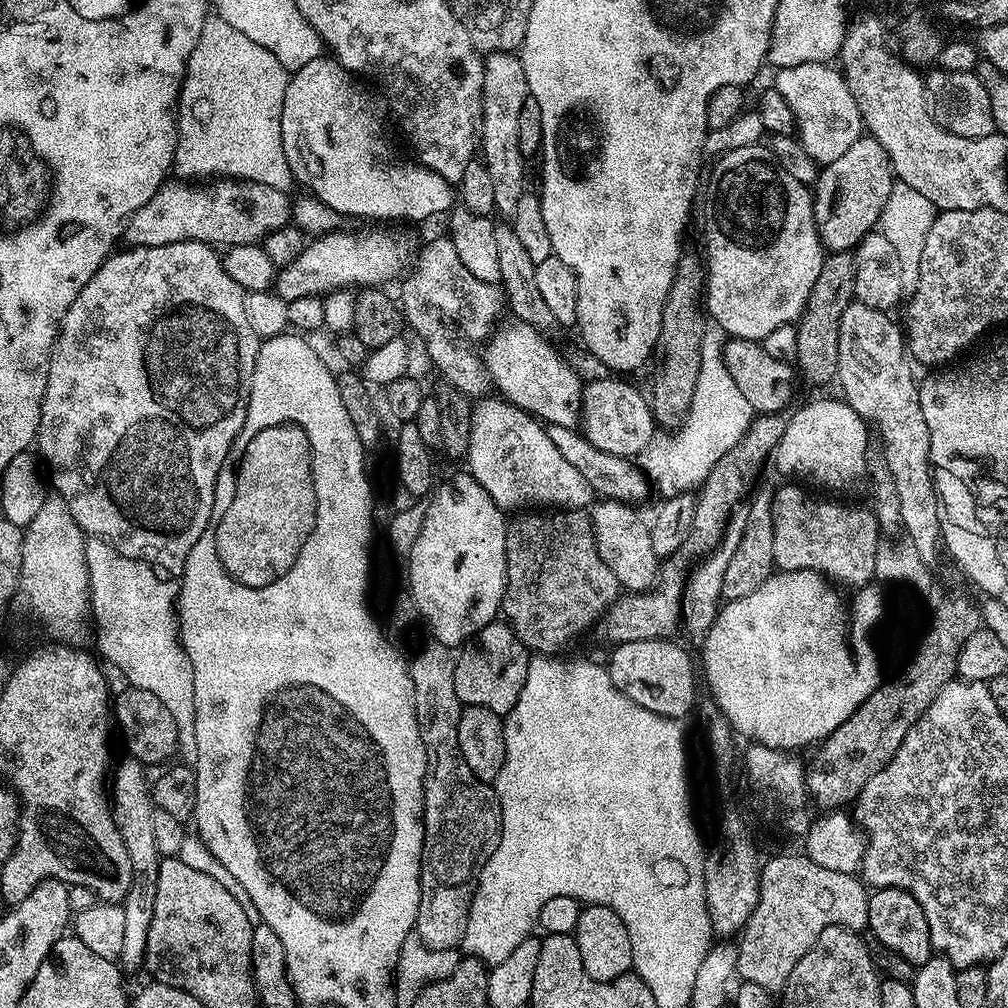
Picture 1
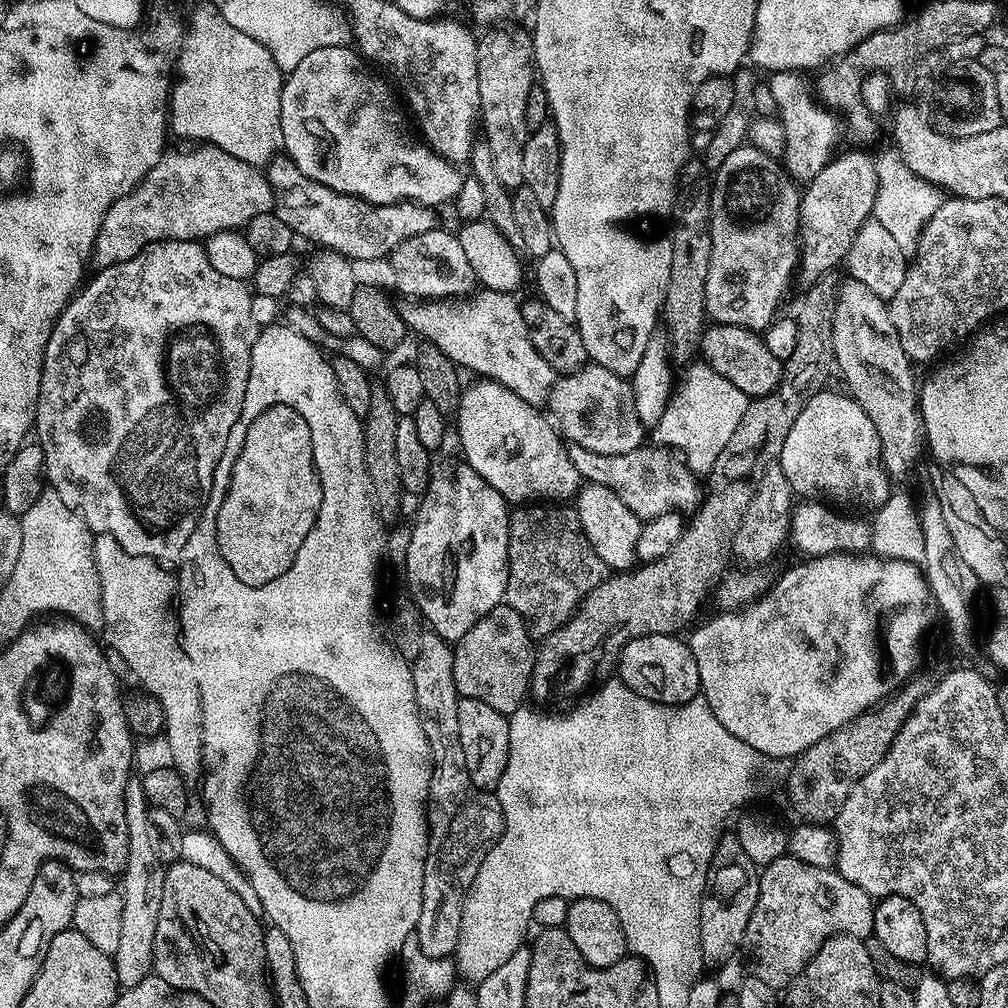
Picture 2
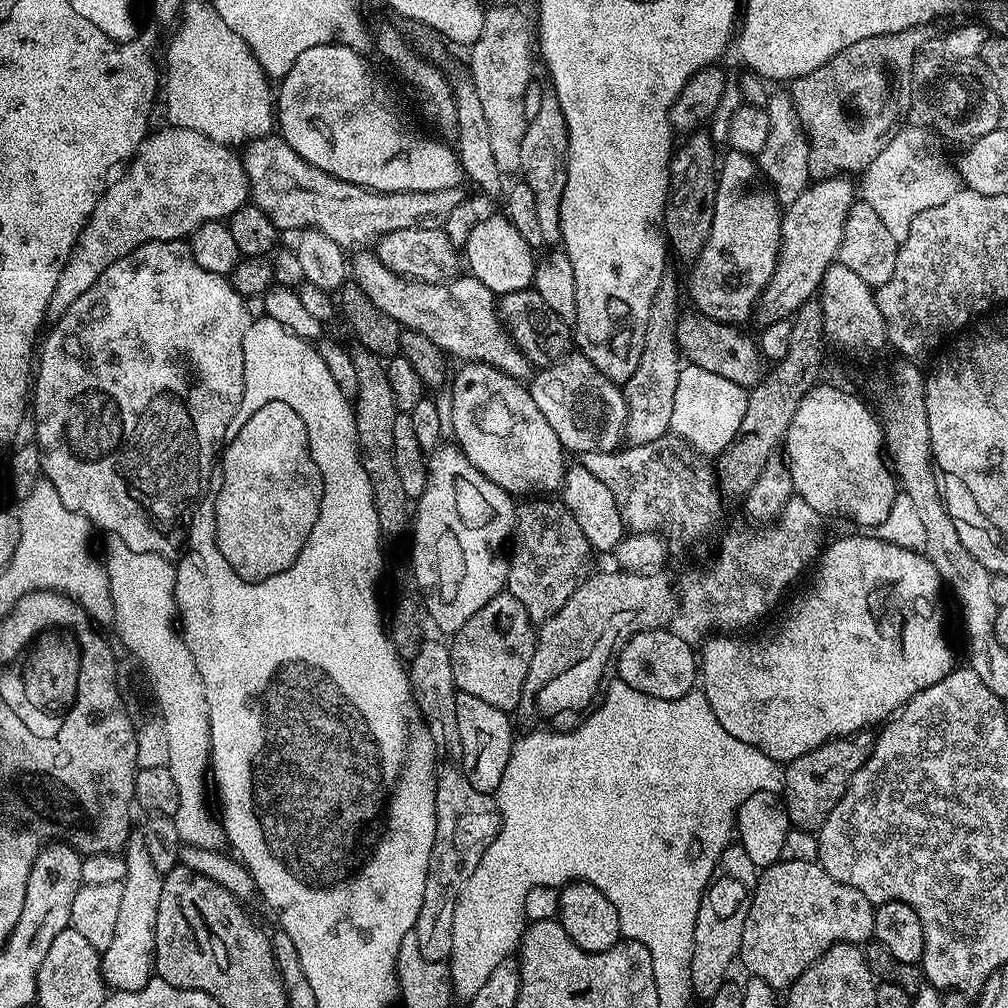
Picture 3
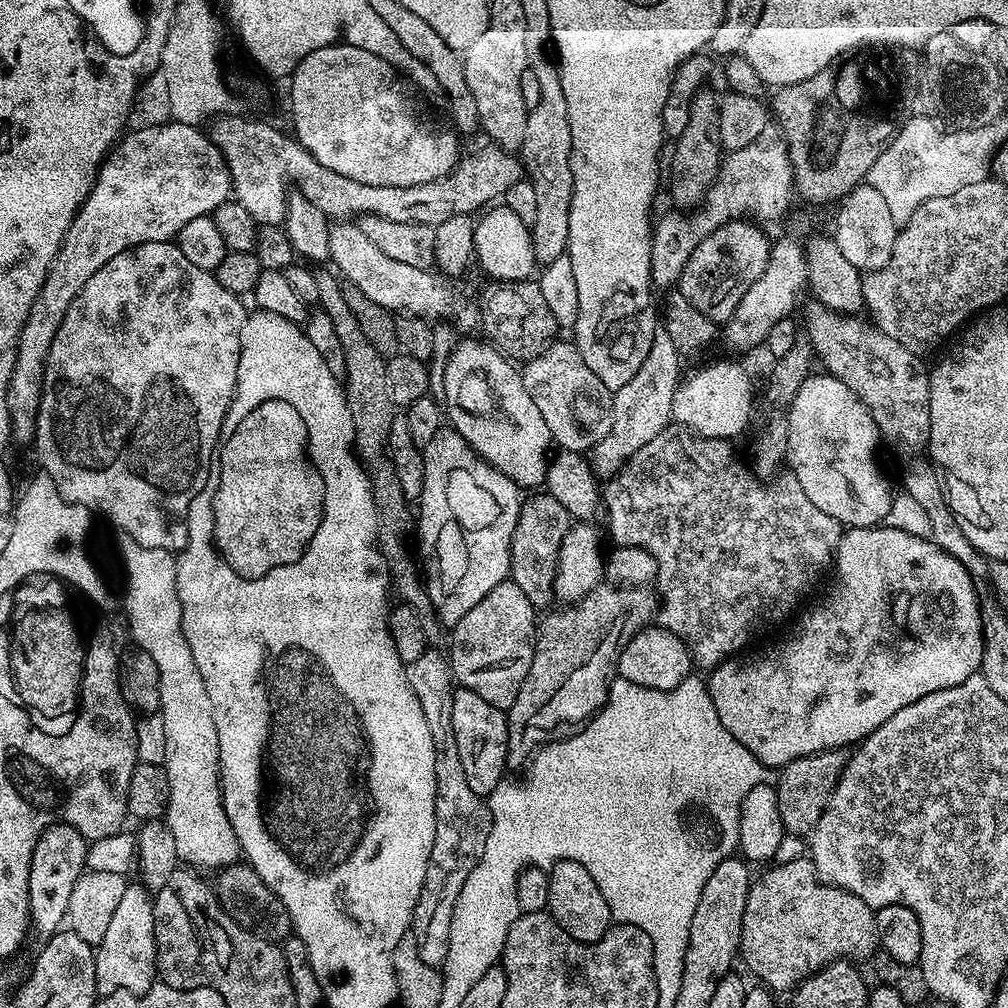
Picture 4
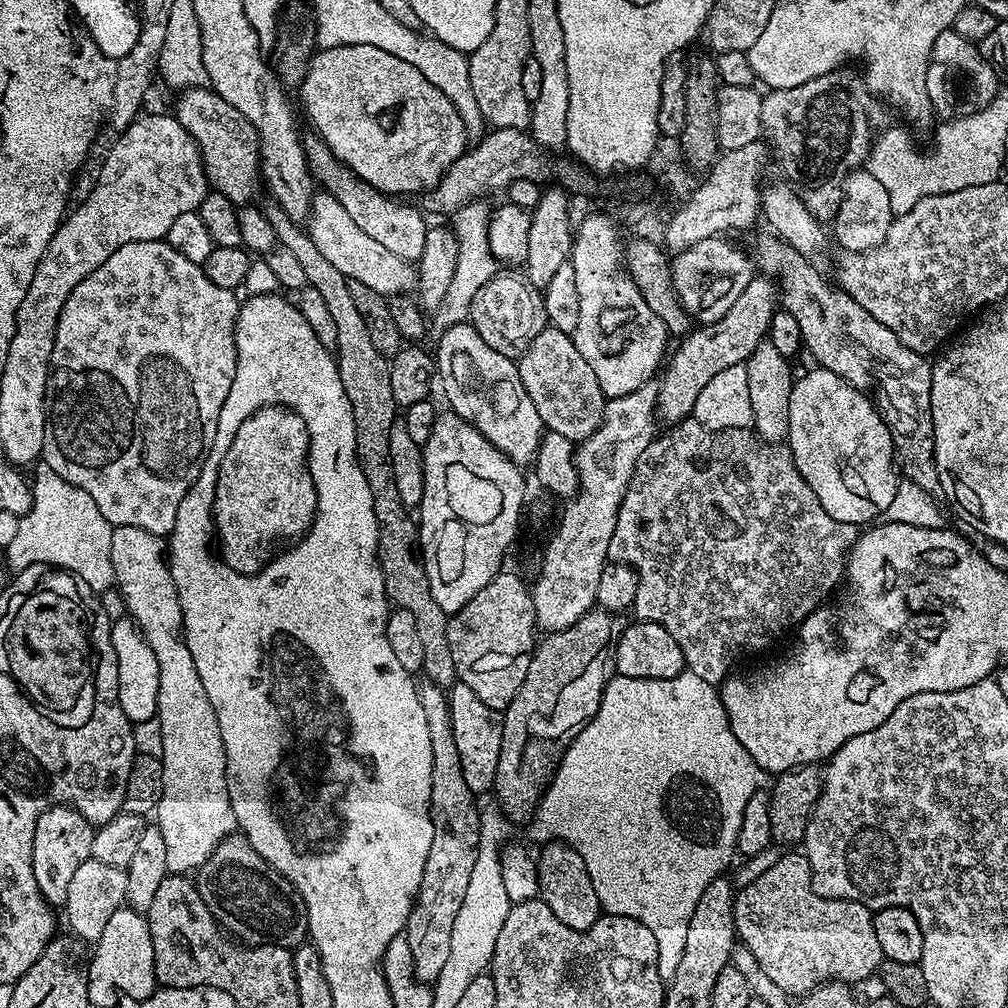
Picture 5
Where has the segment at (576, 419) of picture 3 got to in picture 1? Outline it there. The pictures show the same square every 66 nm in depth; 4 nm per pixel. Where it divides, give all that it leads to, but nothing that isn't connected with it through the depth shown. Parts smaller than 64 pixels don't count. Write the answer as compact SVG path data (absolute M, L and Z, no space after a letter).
M611 378L606 381L590 381L582 388L580 398L580 424L582 434L598 450L615 456L626 456L629 458L639 457L642 449L652 441L654 435L654 421L652 419L652 405L632 384L627 384L627 379Z

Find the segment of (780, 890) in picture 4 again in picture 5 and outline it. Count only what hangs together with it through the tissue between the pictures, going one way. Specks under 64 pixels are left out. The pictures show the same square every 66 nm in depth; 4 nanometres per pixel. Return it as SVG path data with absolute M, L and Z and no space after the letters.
M792 850L774 863L766 874L761 874L754 882L749 885L741 887L736 892L736 906L734 908L734 920L736 922L736 935L739 943L743 947L750 950L750 954L754 954L754 958L758 958L758 966L762 966L762 970L774 982L774 986L782 986L782 990L791 994L793 997L799 998L804 993L814 990L820 984L826 984L829 980L842 980L845 984L853 986L859 985L859 980L868 980L877 975L880 971L881 964L884 963L885 958L882 954L882 946L878 946L878 937L874 935L874 922L872 921L873 909L868 908L862 902L854 902L853 900L828 900L824 896L814 890L812 885L812 871L810 870L810 862L803 851Z

